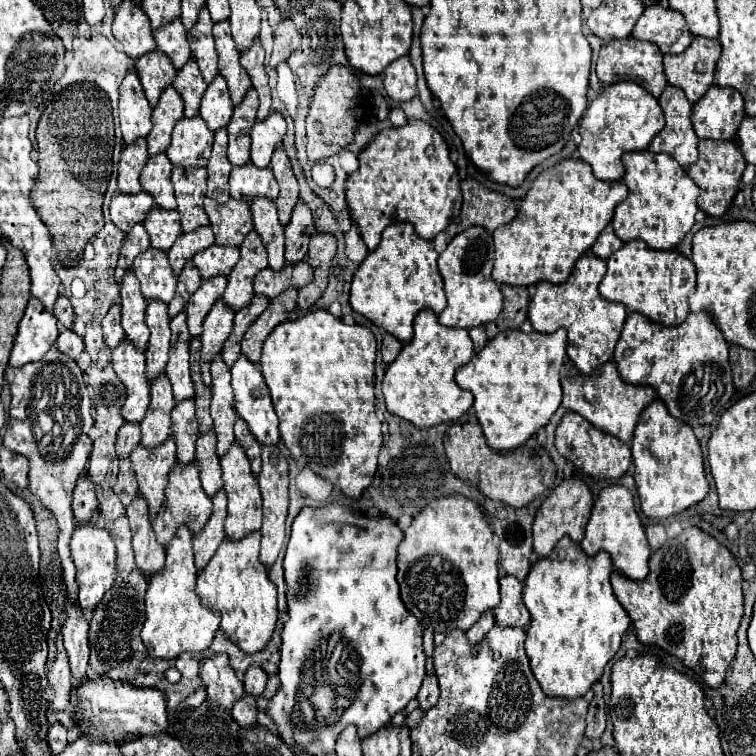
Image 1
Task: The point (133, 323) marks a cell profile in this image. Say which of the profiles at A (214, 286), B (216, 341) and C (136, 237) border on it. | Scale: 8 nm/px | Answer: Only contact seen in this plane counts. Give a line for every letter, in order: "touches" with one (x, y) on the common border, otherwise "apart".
A: apart
B: apart
C: touches (123, 276)

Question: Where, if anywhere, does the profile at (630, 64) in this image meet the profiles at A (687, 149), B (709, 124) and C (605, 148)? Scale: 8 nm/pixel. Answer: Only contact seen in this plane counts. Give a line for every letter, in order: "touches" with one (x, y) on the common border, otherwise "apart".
A: touches (662, 92)
B: apart
C: touches (633, 82)

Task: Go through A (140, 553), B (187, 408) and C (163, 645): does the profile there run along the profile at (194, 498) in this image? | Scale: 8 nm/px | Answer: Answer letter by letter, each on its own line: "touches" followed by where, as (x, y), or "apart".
A: touches (155, 536)
B: touches (184, 465)
C: touches (177, 531)

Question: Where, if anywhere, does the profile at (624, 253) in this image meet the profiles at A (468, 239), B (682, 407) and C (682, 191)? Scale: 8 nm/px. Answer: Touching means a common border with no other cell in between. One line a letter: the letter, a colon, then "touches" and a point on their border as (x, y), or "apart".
A: apart
B: touches (656, 322)
C: touches (649, 246)

